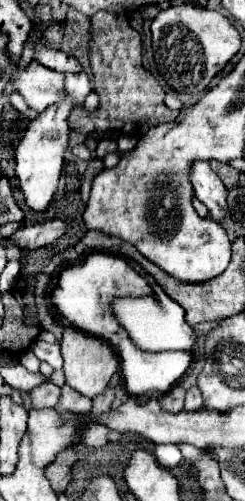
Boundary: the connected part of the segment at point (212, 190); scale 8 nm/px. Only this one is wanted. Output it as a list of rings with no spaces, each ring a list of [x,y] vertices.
[[[196,162],[192,166],[192,174],[190,174],[196,198],[202,200],[210,212],[210,218],[216,222],[222,222],[222,218],[228,212],[228,204],[226,204],[226,188],[222,184],[222,180],[218,178],[218,174],[212,172],[208,162]]]

